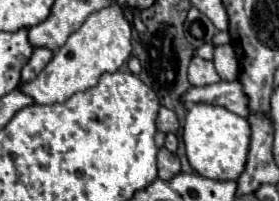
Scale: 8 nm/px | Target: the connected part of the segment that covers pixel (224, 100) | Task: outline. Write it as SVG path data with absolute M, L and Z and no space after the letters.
M217 82L217 84L209 84L209 86L201 86L201 88L189 88L183 96L181 102L189 102L189 104L197 104L197 102L205 102L205 104L213 104L213 106L223 106L229 108L231 112L239 114L239 116L249 116L247 110L247 98L241 90L241 82Z

